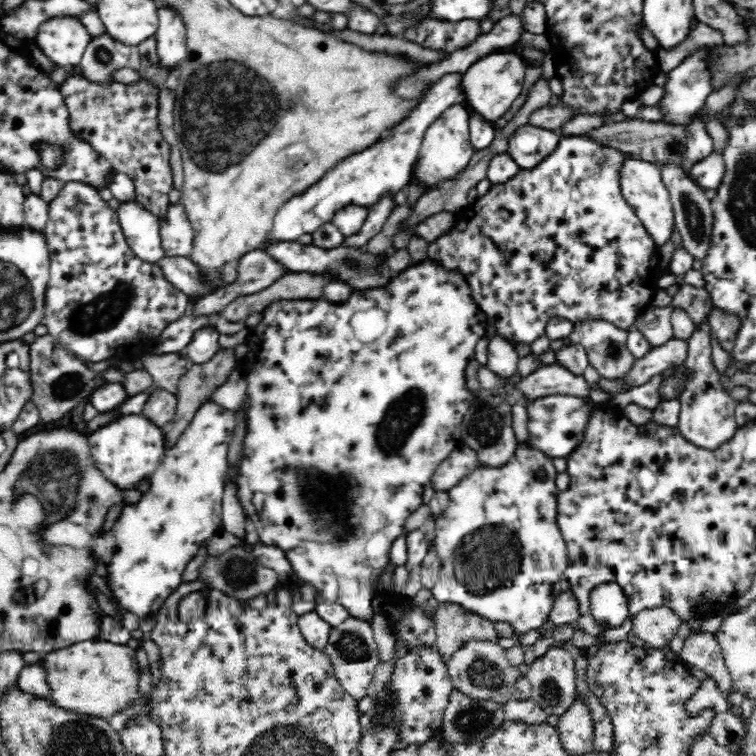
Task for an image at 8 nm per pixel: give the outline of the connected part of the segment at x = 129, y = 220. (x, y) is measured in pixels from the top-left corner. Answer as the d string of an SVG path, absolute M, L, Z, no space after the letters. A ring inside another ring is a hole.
M138 201L121 203L116 209L125 239L142 260L157 263L165 255L160 244L158 217Z

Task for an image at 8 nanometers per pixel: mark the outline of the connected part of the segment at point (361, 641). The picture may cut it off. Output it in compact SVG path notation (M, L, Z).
M348 617L342 624L332 627L323 652L328 654L335 670L335 677L344 690L356 700L365 697L370 684L372 684L372 678L374 678L374 668L380 662L370 623L362 619Z

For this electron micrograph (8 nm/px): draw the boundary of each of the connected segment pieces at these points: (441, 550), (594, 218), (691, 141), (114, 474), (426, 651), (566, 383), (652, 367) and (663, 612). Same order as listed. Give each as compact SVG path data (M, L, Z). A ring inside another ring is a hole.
M517 440L514 456L503 467L476 467L469 475L466 475L454 488L448 491L449 506L445 512L431 525L431 543L436 550L436 555L440 559L439 582L431 590L434 598L440 603L457 604L464 610L474 615L491 619L492 622L508 622L514 628L514 634L520 635L528 630L540 628L549 620L549 612L553 607L556 596L562 592L562 580L565 579L565 571L569 564L568 548L566 542L562 540L562 532L556 526L558 516L558 495L561 493L556 486L555 480L559 475L552 463L552 457L548 457L542 450L532 446L531 441ZM539 469L544 469L546 476L538 477Z
M588 135L563 137L557 149L544 162L540 162L538 166L532 169L521 169L514 178L502 184L492 184L490 190L484 196L478 197L476 202L467 204L458 212L452 213L452 224L444 230L442 236L438 236L436 240L429 243L428 258L436 263L436 266L440 266L452 274L460 274L461 278L464 278L464 282L468 283L472 301L477 305L477 308L480 308L481 314L484 314L486 324L490 324L490 326L494 324L494 328L497 328L495 334L500 335L500 338L514 344L514 346L516 344L532 344L536 339L546 335L545 330L548 321L552 318L564 318L573 323L604 320L626 331L626 333L638 330L635 328L636 316L651 306L654 293L659 289L658 279L666 271L666 267L660 262L660 251L655 240L651 237L651 233L647 231L640 217L622 196L618 182L621 162L620 151L596 145L596 142L592 141Z
M691 119L687 125L684 168L706 159L714 152L714 140L706 130L706 123L702 120Z
M144 415L120 416L87 436L95 465L120 491L134 491L140 480L151 480L168 450L161 427Z
M436 644L430 647L415 647L403 658L395 661L391 676L395 700L399 701L399 720L403 720L399 741L408 745L422 744L440 733L443 716L454 688L447 662L440 655Z
M557 360L542 364L517 384L516 388L530 401L550 395L590 398L590 386L582 374L574 374Z
M672 337L665 345L653 347L644 358L636 359L628 368L628 374L622 378L604 378L600 376L598 386L600 390L616 396L648 384L652 376L663 374L672 367L678 367L687 358L687 341Z
M668 607L640 611L630 619L634 641L656 649L668 647L681 625L680 617Z

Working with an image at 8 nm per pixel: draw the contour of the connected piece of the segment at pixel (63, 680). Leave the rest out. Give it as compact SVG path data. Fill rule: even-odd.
M97 639L42 654L40 662L48 683L47 698L63 710L109 719L114 712L141 698L138 691L141 670L135 653L132 643L122 645Z

